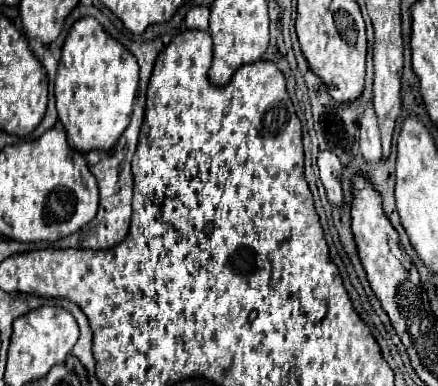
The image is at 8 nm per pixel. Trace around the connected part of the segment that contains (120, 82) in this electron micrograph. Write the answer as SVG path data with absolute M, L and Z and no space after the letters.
M92 16L80 18L68 32L55 78L58 118L74 150L108 150L130 122L138 90L138 66L132 52L104 32Z

